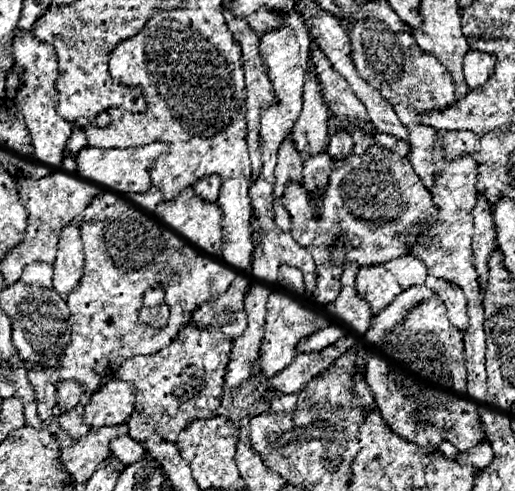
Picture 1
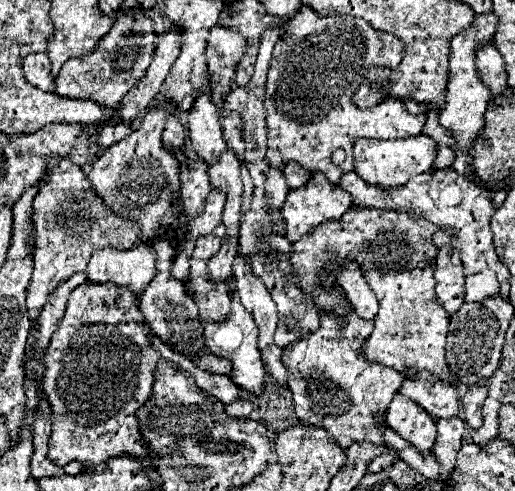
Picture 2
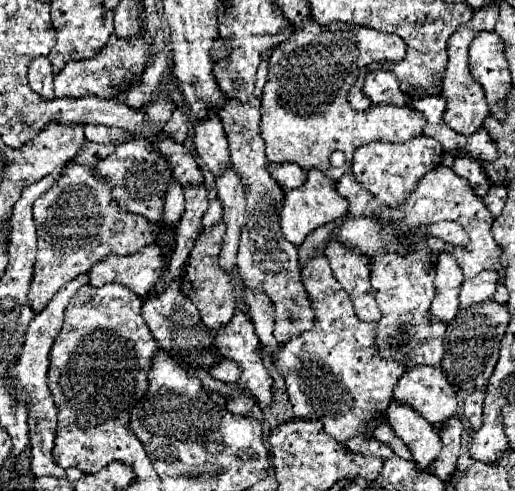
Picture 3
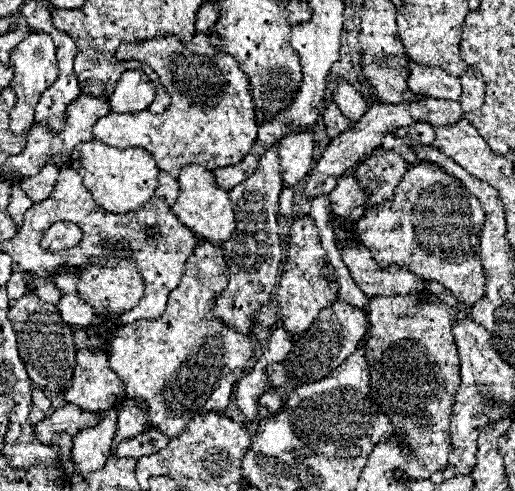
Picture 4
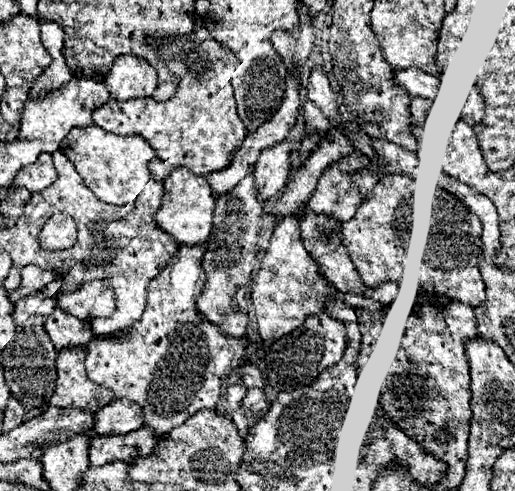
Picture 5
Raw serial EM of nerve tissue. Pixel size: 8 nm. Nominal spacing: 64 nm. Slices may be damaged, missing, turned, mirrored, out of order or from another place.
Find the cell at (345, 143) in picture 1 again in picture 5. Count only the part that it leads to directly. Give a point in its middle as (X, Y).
(314, 122)

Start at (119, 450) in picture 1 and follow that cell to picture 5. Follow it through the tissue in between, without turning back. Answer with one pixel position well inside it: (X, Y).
(202, 455)

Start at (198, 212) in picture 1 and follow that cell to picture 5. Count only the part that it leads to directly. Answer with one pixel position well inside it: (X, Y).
(186, 212)

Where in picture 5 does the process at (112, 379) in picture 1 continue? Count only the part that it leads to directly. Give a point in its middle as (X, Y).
(64, 463)

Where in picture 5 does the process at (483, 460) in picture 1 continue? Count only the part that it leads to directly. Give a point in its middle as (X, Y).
(509, 408)

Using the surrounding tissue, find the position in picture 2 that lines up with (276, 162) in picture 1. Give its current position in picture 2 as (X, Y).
(235, 155)

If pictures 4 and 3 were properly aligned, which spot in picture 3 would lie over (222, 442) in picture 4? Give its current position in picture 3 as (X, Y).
(289, 440)

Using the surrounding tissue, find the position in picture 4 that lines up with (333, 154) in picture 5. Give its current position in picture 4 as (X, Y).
(353, 149)

